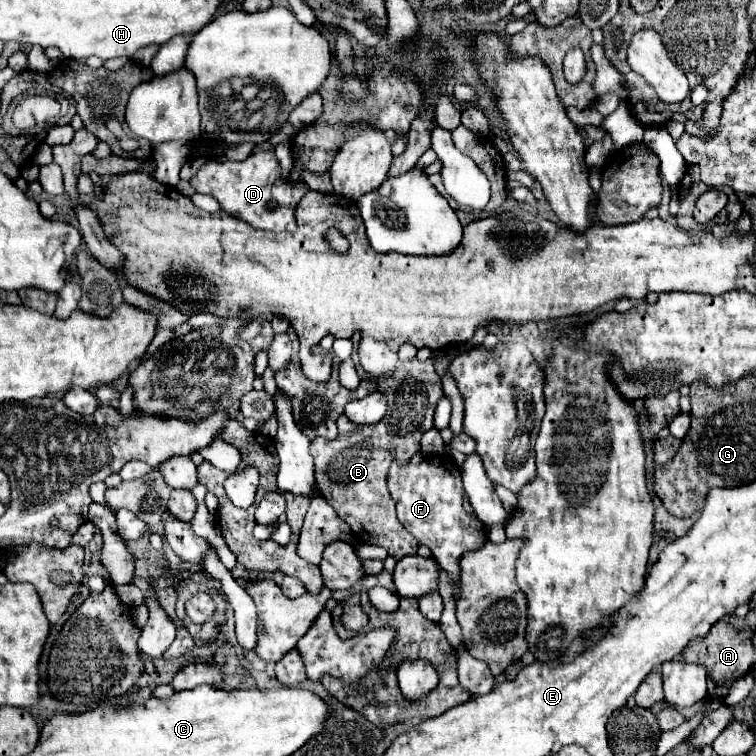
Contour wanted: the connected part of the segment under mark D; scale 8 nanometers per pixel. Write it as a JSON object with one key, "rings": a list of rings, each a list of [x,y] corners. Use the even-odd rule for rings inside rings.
{"rings":[[[255,149],[245,161],[207,161],[197,175],[191,177],[191,187],[197,193],[207,193],[221,203],[221,209],[233,217],[251,223],[255,229],[265,231],[295,231],[295,209],[309,190],[305,182],[291,184],[281,175],[281,168],[273,149]]]}

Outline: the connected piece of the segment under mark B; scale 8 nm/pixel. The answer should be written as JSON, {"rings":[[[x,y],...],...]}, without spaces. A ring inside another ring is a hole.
{"rings":[[[411,359],[407,363],[399,363],[393,377],[377,381],[377,391],[381,391],[389,401],[387,413],[379,423],[357,425],[341,415],[337,419],[337,439],[313,439],[311,455],[315,457],[315,479],[323,499],[339,513],[359,541],[381,545],[399,561],[405,555],[415,555],[419,543],[413,541],[413,535],[397,521],[395,501],[387,489],[387,471],[391,463],[389,449],[395,451],[401,465],[411,461],[411,457],[419,451],[423,433],[433,429],[435,405],[443,395],[443,389],[431,359]]]}

